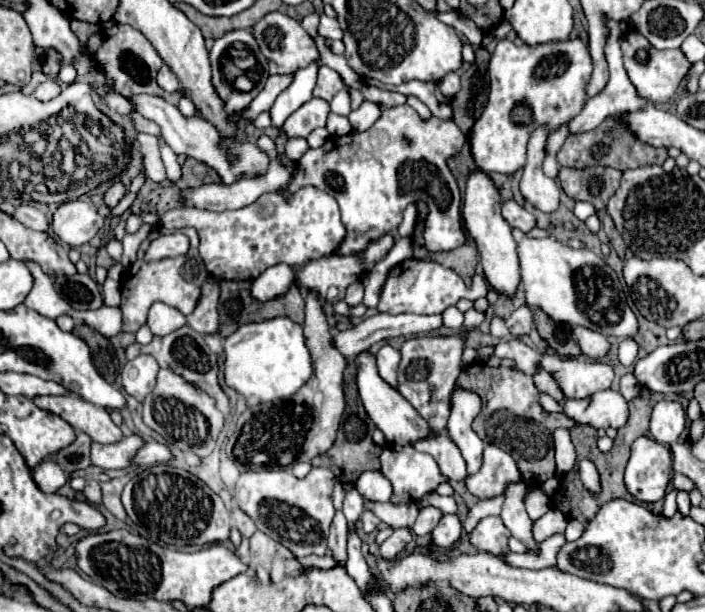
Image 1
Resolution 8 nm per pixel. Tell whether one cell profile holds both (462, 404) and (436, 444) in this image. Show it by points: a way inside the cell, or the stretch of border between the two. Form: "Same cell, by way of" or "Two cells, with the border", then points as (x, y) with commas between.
Two cells, with the border (445, 431), (449, 434), (449, 437), (453, 438), (457, 447), (461, 450), (467, 464), (468, 474)

